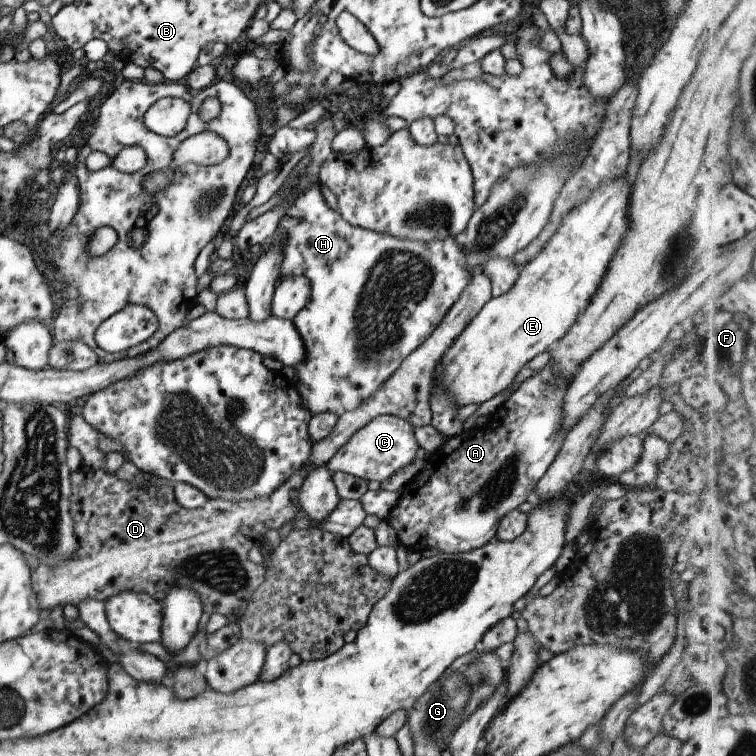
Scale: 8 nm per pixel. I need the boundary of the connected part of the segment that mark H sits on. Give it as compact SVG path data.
M306 168L289 186L284 182L276 192L280 199L275 207L284 206L284 214L268 244L274 246L278 240L284 244L280 264L282 278L304 275L312 286L308 304L293 318L294 328L306 350L304 362L292 369L302 404L312 416L327 412L342 416L370 400L400 368L403 360L434 332L448 309L460 298L462 290L470 284L473 274L468 270L468 256L462 248L461 238L448 235L444 240L425 243L352 226L339 211L328 207L319 182L310 184L304 192L294 190L304 176Z

